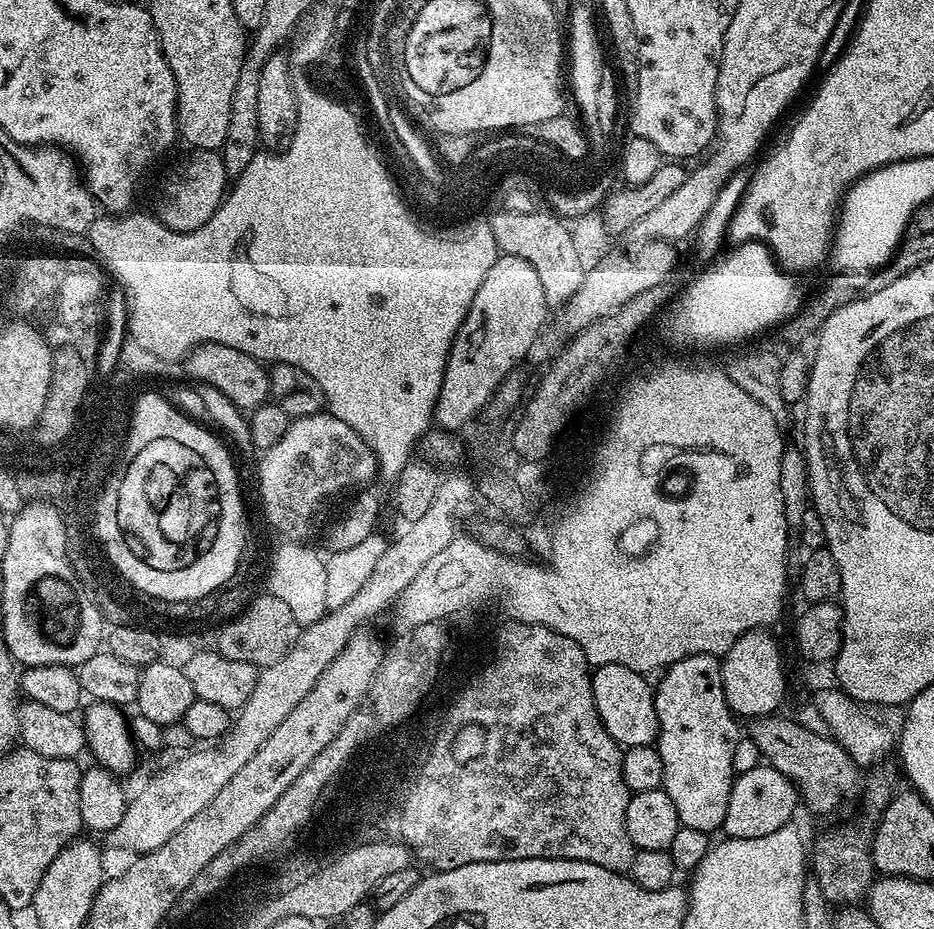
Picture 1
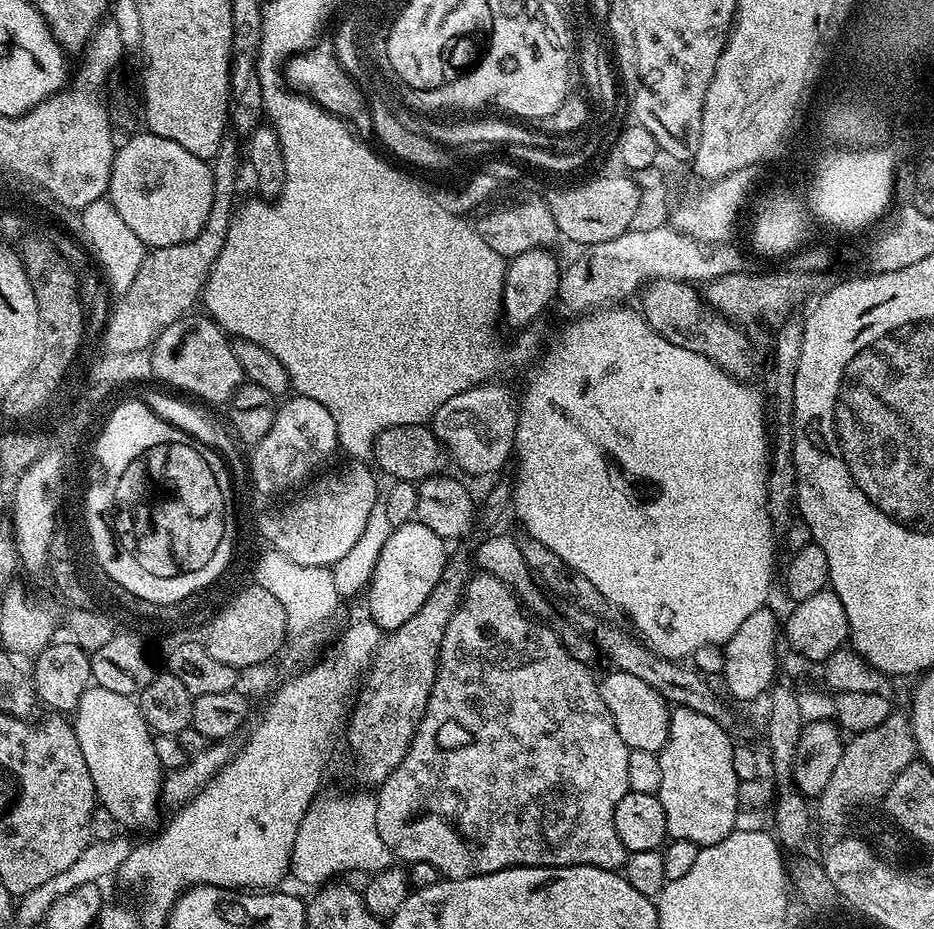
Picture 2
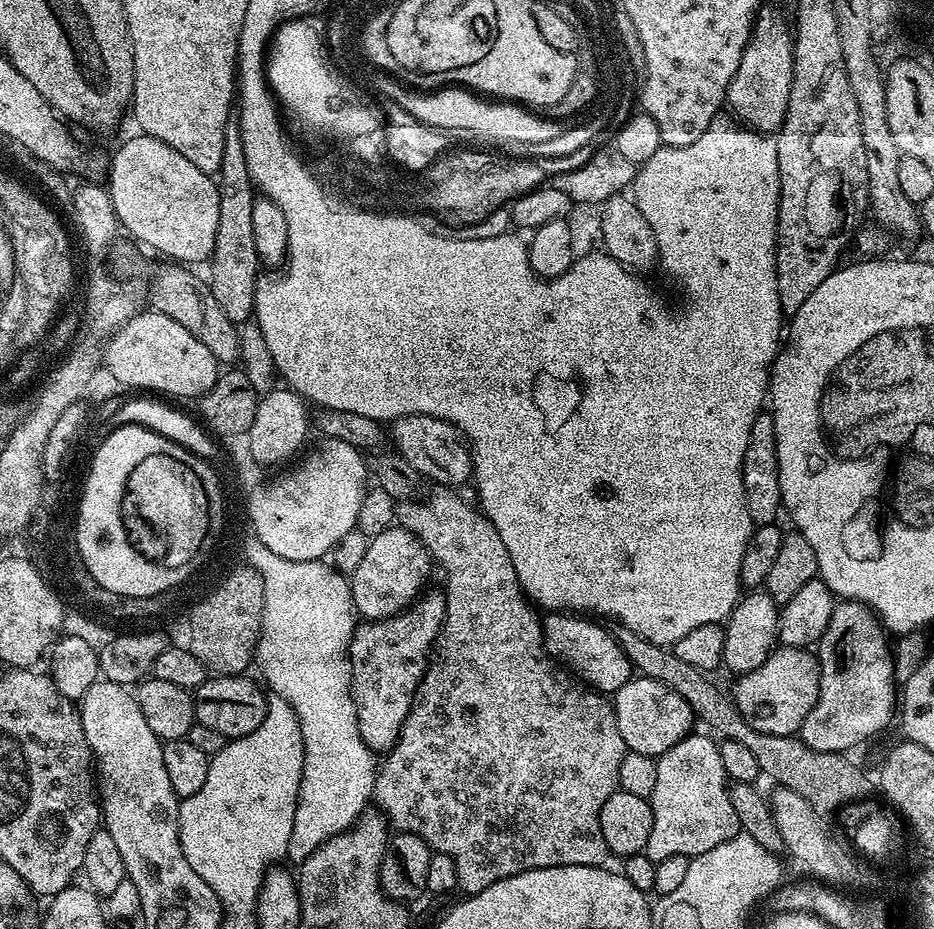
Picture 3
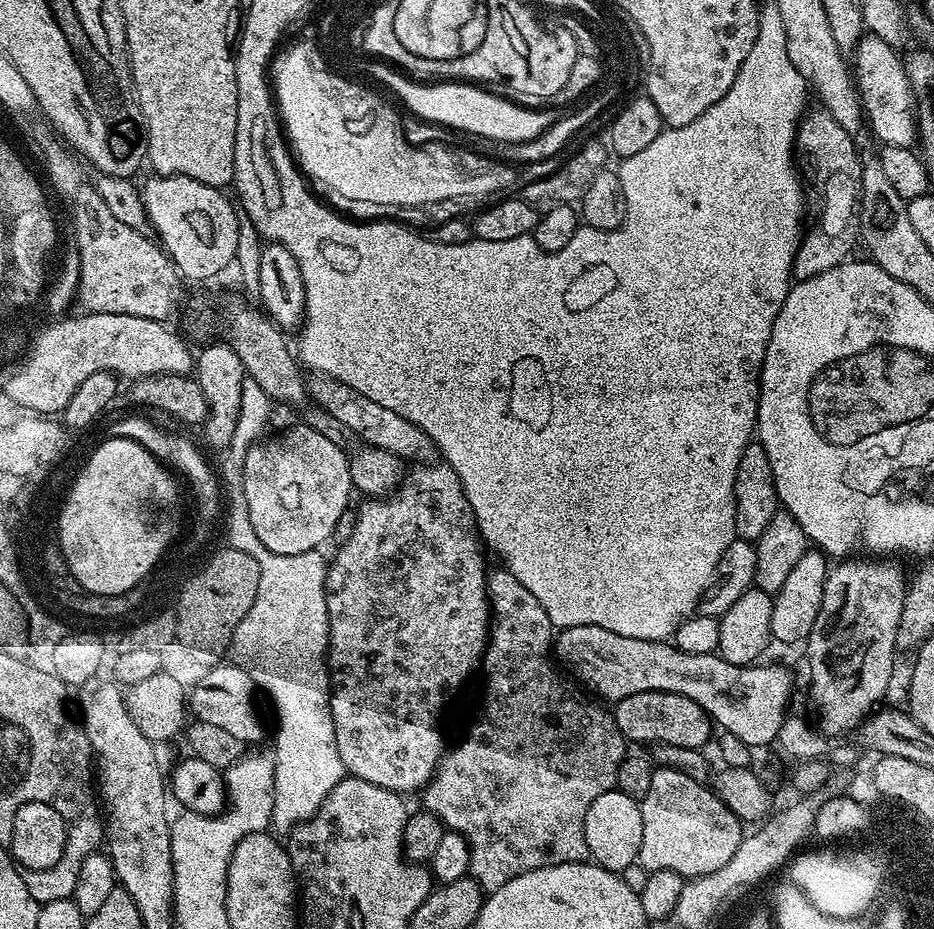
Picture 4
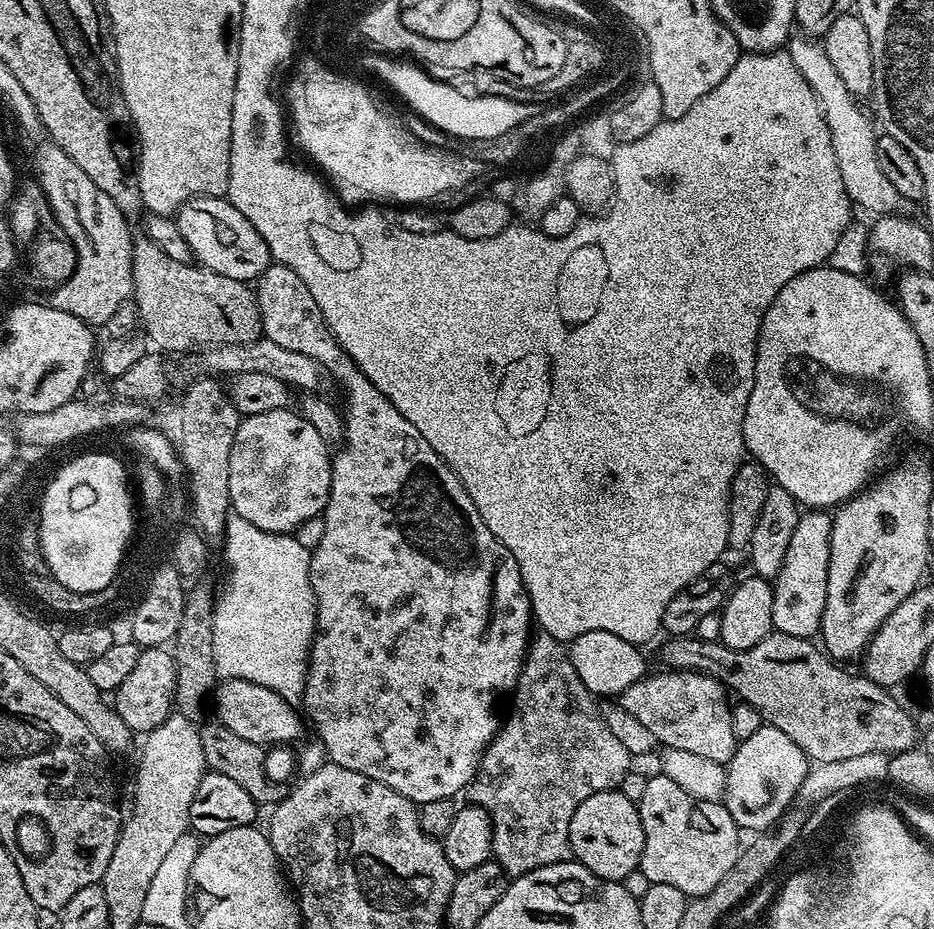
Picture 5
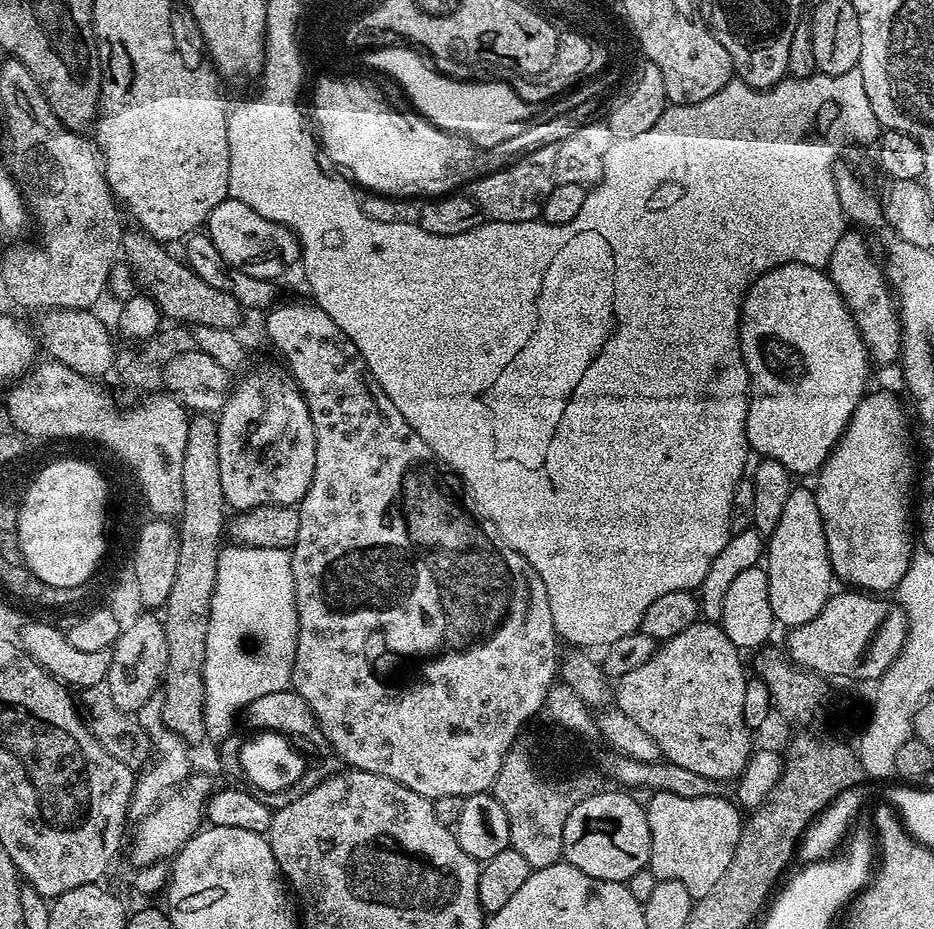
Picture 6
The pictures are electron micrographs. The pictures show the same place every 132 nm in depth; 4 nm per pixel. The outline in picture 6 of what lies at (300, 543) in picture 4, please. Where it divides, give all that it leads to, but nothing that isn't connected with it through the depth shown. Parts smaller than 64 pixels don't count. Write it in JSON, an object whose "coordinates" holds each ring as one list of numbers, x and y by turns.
{"coordinates":[[252,372,240,385,238,383,231,389,231,395,218,413,216,429,218,430,218,470,222,474,222,494,224,503,229,509,247,510,261,507,263,504,299,505,301,498,310,486,310,478,314,478,314,422,310,418,308,403,304,401,300,387,296,385,291,375,280,372]]}

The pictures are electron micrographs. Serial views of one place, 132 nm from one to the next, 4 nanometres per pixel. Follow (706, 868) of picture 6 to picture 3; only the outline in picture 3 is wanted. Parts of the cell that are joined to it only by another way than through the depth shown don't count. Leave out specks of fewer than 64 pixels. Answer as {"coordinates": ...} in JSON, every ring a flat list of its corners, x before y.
{"coordinates":[[696,735,682,738,682,742,670,746,656,761,658,778,650,801,654,826,650,826,646,849,651,860,706,854,706,850,722,846,722,842,741,831,738,814,734,814,734,802,730,802,730,781,722,766,720,745,708,736]]}

